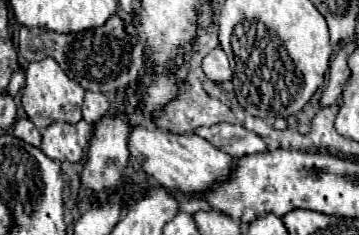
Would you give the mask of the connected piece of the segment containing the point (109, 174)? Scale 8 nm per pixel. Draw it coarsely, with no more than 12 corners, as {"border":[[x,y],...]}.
{"border":[[104,116],[94,128],[84,188],[116,186],[128,166],[130,126]]}

